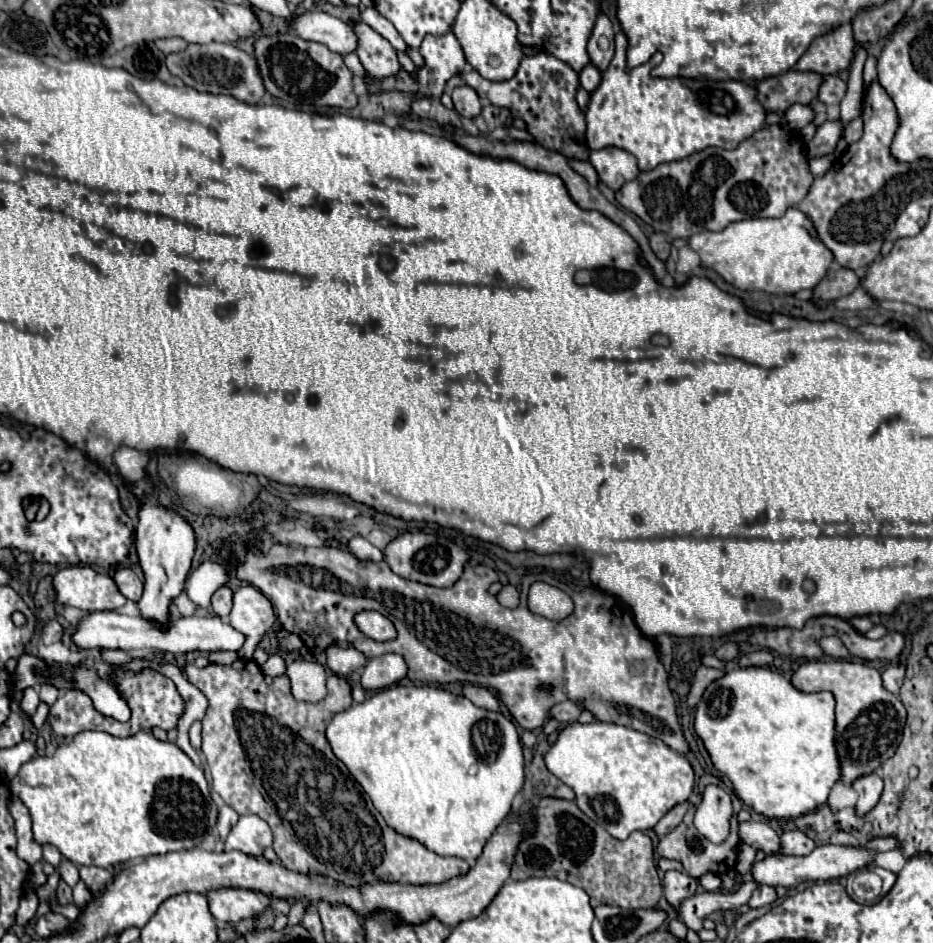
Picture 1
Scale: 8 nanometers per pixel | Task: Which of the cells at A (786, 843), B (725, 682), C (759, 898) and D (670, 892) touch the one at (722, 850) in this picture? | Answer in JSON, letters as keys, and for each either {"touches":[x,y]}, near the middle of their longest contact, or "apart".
{"A":"apart","B":{"touches":[733,789]},"C":"apart","D":{"touches":[690,875]}}

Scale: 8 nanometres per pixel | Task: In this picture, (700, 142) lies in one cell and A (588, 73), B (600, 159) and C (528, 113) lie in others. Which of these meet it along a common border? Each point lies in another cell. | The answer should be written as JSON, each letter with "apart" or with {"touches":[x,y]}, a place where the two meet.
{"A":{"touches":[598,84]},"B":{"touches":[623,150]},"C":{"touches":[585,131]}}

